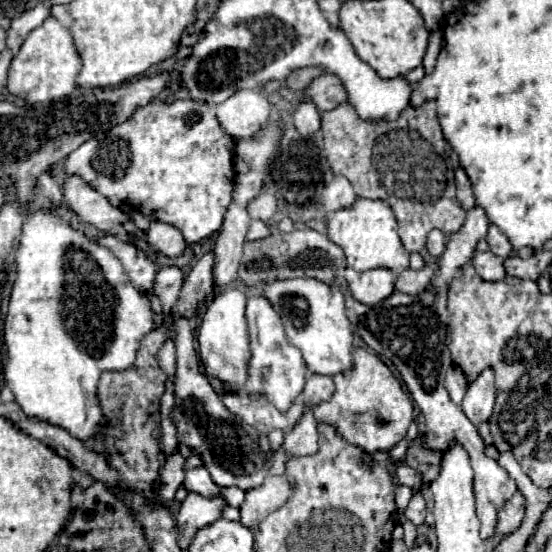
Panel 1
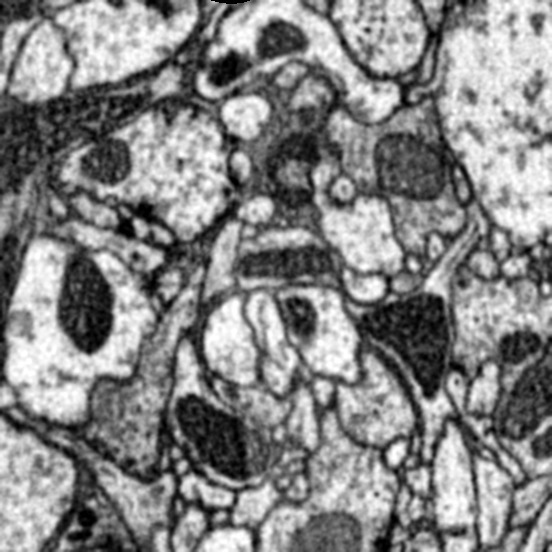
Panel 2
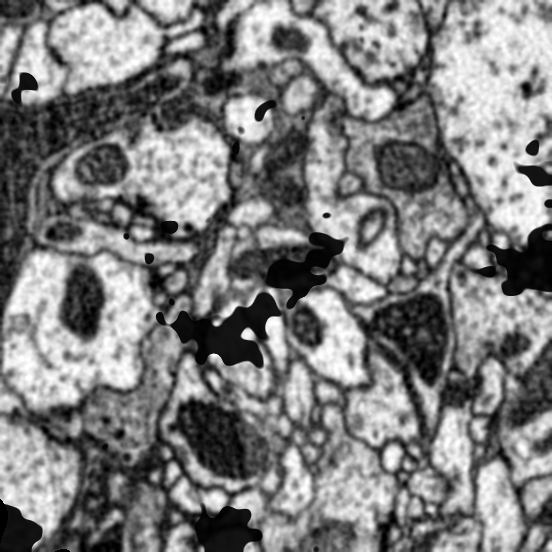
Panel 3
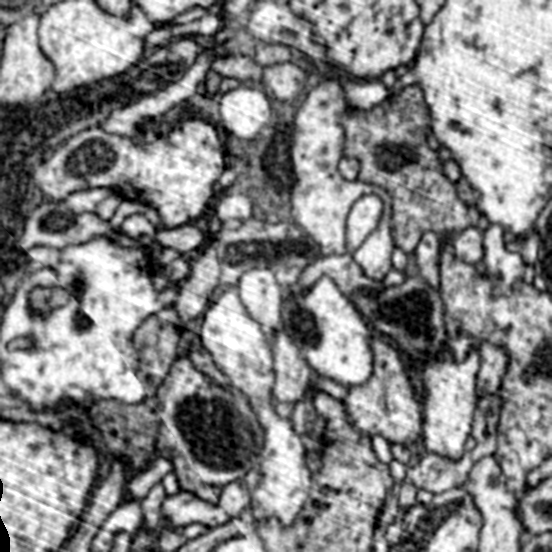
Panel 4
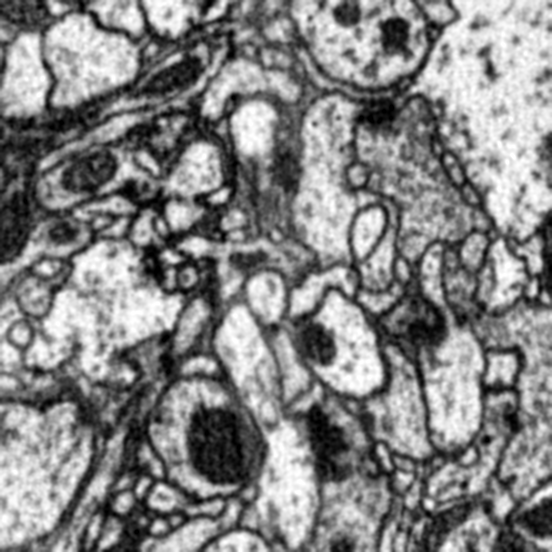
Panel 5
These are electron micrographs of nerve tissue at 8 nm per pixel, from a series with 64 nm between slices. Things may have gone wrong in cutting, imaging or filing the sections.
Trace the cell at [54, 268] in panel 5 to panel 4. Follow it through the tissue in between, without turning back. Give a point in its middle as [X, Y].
[96, 344]

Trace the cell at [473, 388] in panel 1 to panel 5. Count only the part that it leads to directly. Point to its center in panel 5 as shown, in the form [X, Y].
[503, 367]

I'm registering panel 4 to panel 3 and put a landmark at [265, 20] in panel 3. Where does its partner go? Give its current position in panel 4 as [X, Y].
[259, 10]

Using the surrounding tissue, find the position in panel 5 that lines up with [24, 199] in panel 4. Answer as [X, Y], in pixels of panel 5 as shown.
[30, 209]

